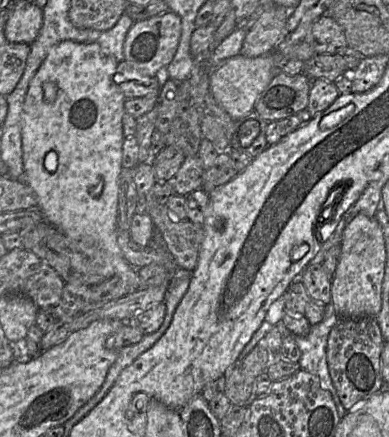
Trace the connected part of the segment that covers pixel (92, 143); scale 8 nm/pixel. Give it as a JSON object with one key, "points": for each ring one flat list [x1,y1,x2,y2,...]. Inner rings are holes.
{"points":[[64,40,52,46,31,79,22,111,23,181,38,197,38,210,70,243,72,249,84,255,93,270,104,278,118,276,130,287,138,290,138,270,124,258,117,243,118,203,120,175,122,171,123,133,122,119,125,113,125,96,114,82,118,61,101,52,97,43,80,43],[54,82,57,96,52,103,44,100,42,85],[103,181,100,196,92,197,90,189]]}

